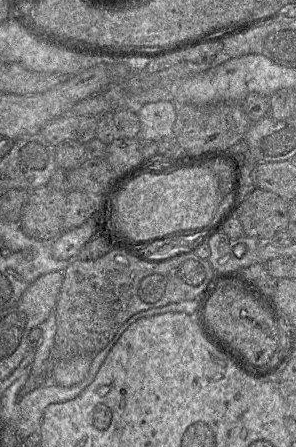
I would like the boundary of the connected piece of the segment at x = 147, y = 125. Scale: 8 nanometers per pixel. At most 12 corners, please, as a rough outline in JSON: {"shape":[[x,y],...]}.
{"shape":[[157,101],[136,108],[138,137],[159,141],[173,135],[174,103]]}

